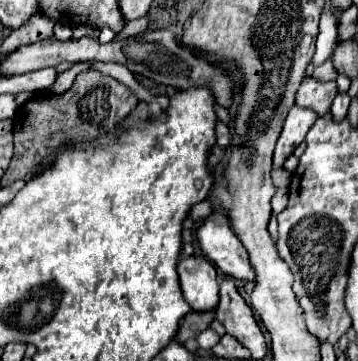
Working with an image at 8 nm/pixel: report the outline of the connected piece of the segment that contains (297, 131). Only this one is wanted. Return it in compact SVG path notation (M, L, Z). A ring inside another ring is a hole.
M295 104L283 124L283 132L277 140L275 146L275 154L273 154L273 168L283 166L283 160L305 140L305 134L309 132L311 124L317 120L315 112L311 112L311 108L303 108L299 104Z

